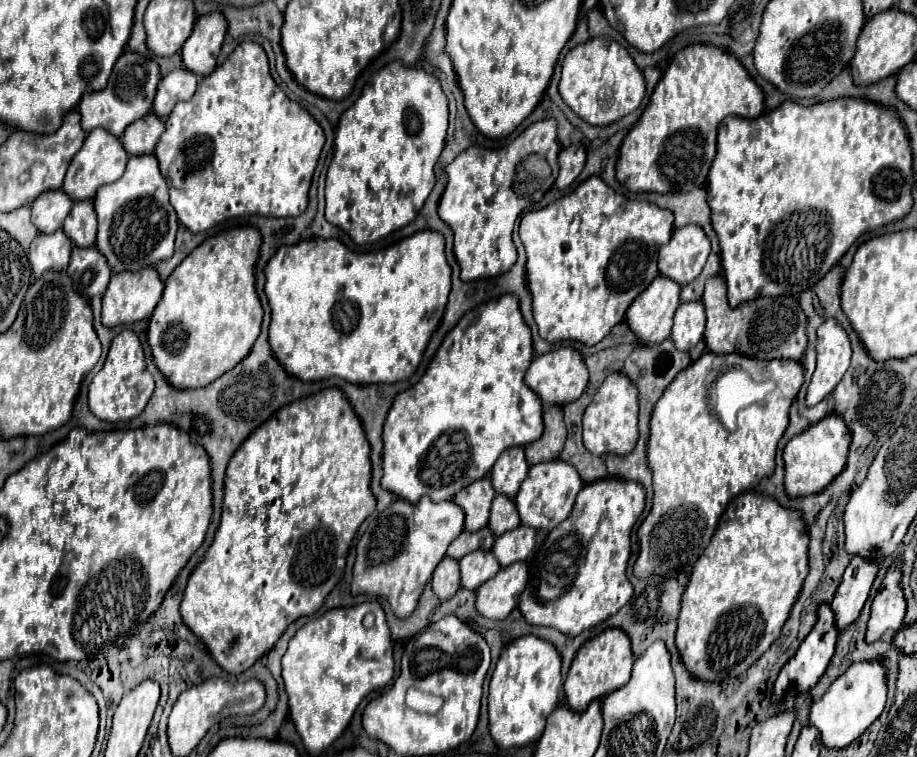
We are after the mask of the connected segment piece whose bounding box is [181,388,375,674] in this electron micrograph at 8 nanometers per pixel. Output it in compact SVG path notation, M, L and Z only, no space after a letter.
M327 388L327 390L321 390L315 396L307 396L307 398L295 400L295 402L279 408L279 412L275 412L275 416L271 416L271 420L267 420L267 424L261 424L239 446L239 450L231 458L231 464L227 466L227 476L225 476L225 498L223 498L223 514L221 514L219 530L217 530L215 540L209 546L205 558L195 568L195 572L191 572L191 580L187 582L185 596L183 596L183 602L181 602L183 622L187 624L187 628L197 638L201 638L205 642L205 646L209 648L213 660L225 672L241 674L249 666L253 666L257 658L265 656L277 644L277 640L281 638L281 634L285 632L285 628L291 622L295 622L301 616L315 614L323 606L325 596L341 580L345 564L347 564L347 554L349 554L351 540L353 540L357 528L361 526L361 522L375 510L375 496L371 494L371 488L369 488L369 482L371 482L369 452L371 452L371 446L369 446L369 442L365 438L363 426L359 424L359 418L355 416L351 404L347 404L347 398L343 396L343 392L339 388Z

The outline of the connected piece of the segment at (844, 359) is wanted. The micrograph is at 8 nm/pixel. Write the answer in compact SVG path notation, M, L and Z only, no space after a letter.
M827 318L817 328L817 368L807 388L807 406L819 404L841 382L851 360L847 332L835 318Z

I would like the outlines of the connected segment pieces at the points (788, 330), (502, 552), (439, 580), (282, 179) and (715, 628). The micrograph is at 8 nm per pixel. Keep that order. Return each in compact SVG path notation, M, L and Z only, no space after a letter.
M713 276L705 284L703 294L707 326L705 326L705 344L711 352L727 354L737 352L757 360L771 358L791 358L799 362L807 348L807 318L793 296L777 296L777 298L757 298L745 302L737 308L731 308L727 302L727 286L723 276Z
M521 524L519 528L505 532L495 540L493 554L499 560L499 564L507 568L515 562L523 562L531 554L533 546L535 546L535 528L527 528Z
M443 558L441 564L435 568L433 578L431 578L433 592L439 600L449 600L461 586L461 576L459 576L459 562L453 558Z
M241 42L233 52L231 56L221 64L217 66L209 76L205 76L201 80L201 84L197 86L195 94L191 100L183 102L183 104L177 104L171 112L171 116L167 118L165 122L165 132L163 136L159 138L157 142L157 148L155 148L155 156L159 160L159 168L161 168L161 174L163 178L169 182L169 196L171 196L171 206L175 208L177 212L177 218L179 222L191 230L191 232L205 232L209 230L211 226L215 226L217 222L223 222L227 218L237 218L237 216L251 216L251 214L259 214L259 216L299 216L301 212L305 212L307 208L307 194L309 194L309 186L311 186L311 178L313 178L313 172L315 172L315 166L317 166L317 160L319 160L319 154L321 154L321 148L325 144L325 136L323 136L323 130L321 126L315 122L315 118L305 110L301 108L297 102L291 102L285 92L275 84L275 80L271 78L271 72L269 72L269 60L267 60L267 54L265 50L257 44L257 42Z
M743 492L727 504L681 598L677 650L691 676L707 682L737 678L769 650L809 572L807 546L801 512L779 506L775 498Z

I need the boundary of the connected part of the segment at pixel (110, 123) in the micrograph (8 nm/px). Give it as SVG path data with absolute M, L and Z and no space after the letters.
M125 52L115 64L115 72L111 72L111 80L107 82L107 88L99 92L91 92L83 96L83 100L79 102L83 130L89 134L93 128L101 126L119 138L131 122L139 120L151 110L159 80L161 80L161 74L157 72L155 62L145 60L135 52Z

